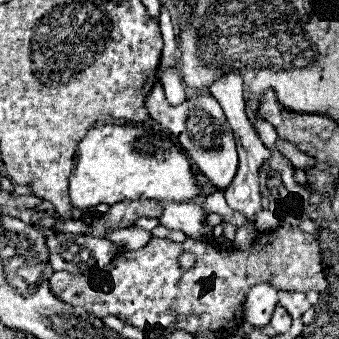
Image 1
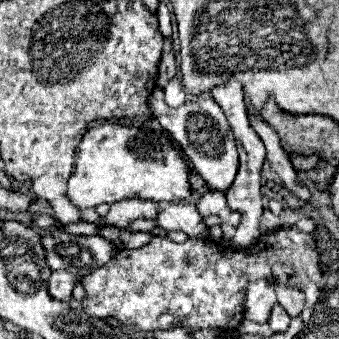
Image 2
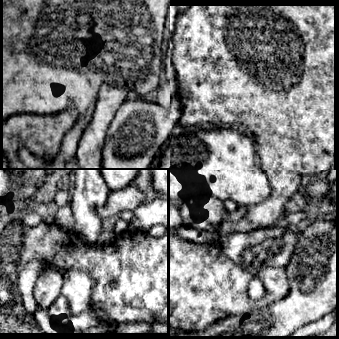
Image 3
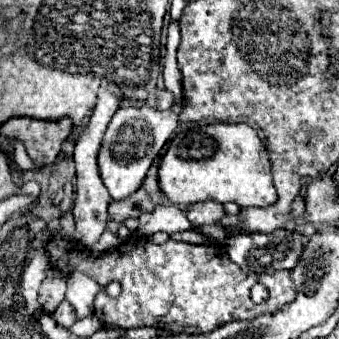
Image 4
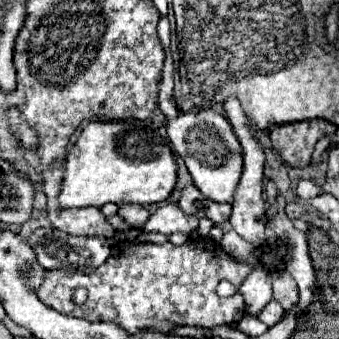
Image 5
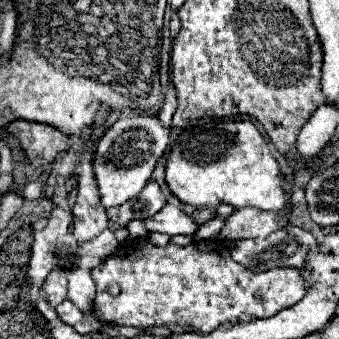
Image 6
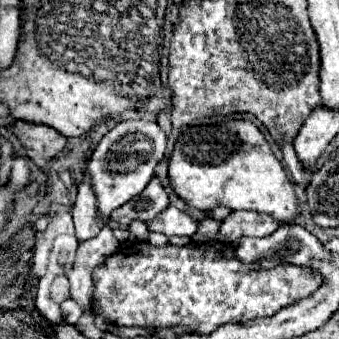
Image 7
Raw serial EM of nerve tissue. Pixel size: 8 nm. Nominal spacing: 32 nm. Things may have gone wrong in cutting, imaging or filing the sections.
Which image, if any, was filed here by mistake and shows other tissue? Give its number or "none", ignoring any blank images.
none

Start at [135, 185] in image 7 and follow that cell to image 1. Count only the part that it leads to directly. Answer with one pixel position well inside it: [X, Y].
[198, 124]

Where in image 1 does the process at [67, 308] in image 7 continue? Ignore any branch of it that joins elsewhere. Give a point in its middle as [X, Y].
[281, 321]

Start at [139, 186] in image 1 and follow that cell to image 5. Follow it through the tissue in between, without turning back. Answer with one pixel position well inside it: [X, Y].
[114, 162]

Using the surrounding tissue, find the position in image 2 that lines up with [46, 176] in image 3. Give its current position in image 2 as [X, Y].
[289, 182]

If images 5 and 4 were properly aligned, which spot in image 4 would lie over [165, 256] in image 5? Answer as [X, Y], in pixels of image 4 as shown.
[173, 256]

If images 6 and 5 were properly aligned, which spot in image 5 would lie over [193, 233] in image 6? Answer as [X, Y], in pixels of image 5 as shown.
[145, 233]

